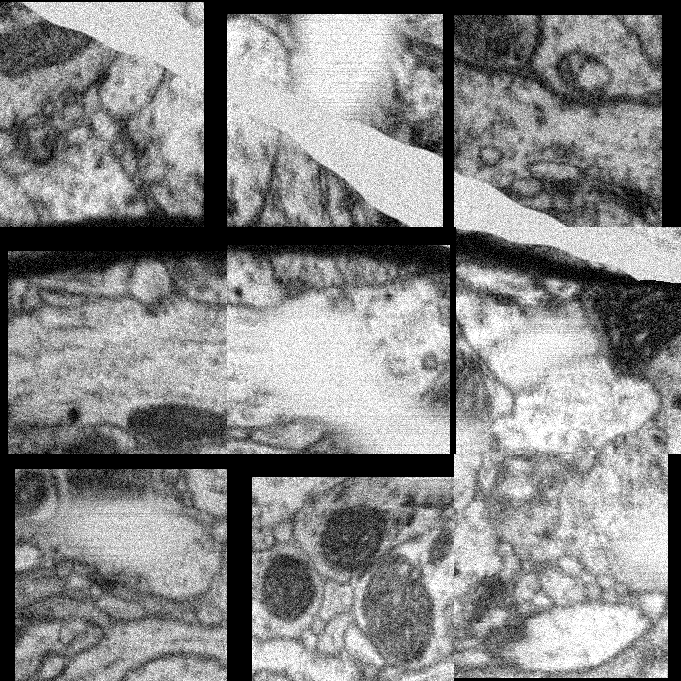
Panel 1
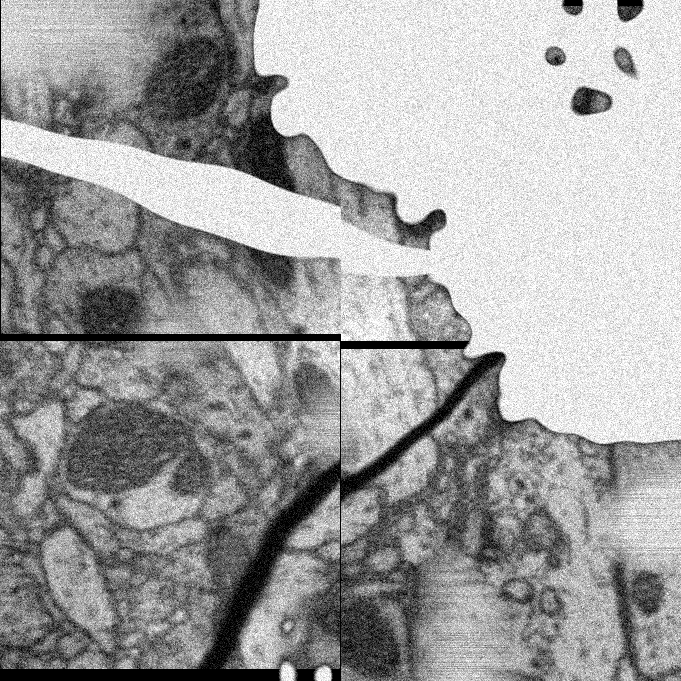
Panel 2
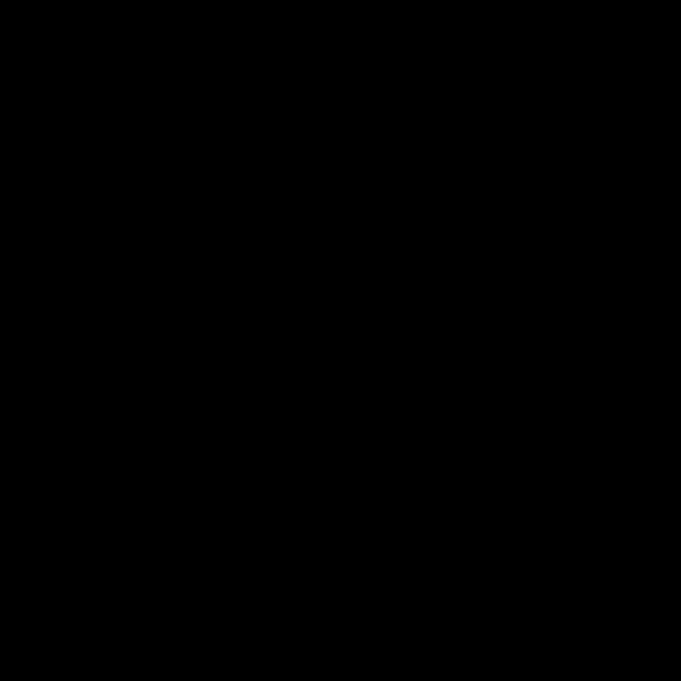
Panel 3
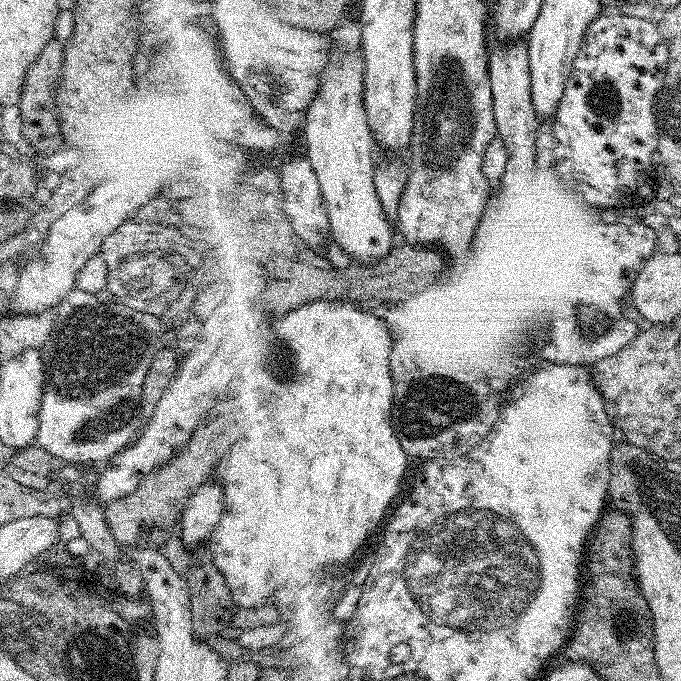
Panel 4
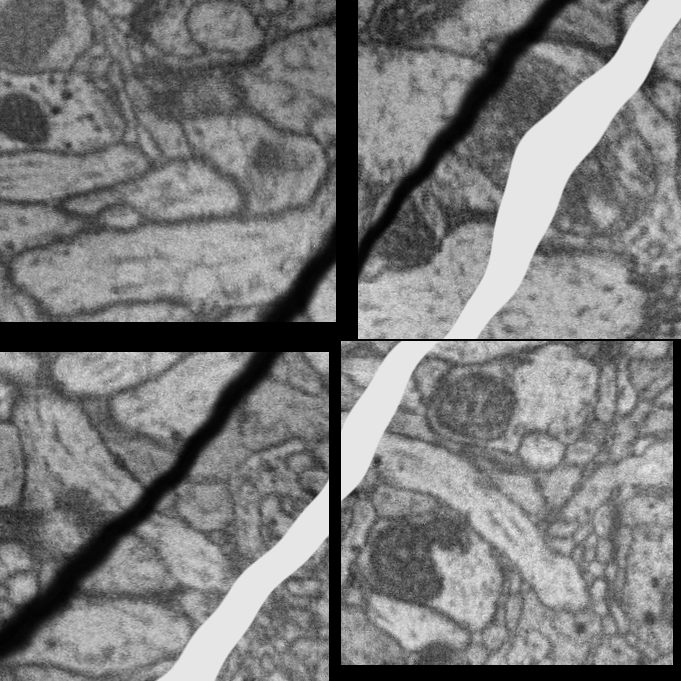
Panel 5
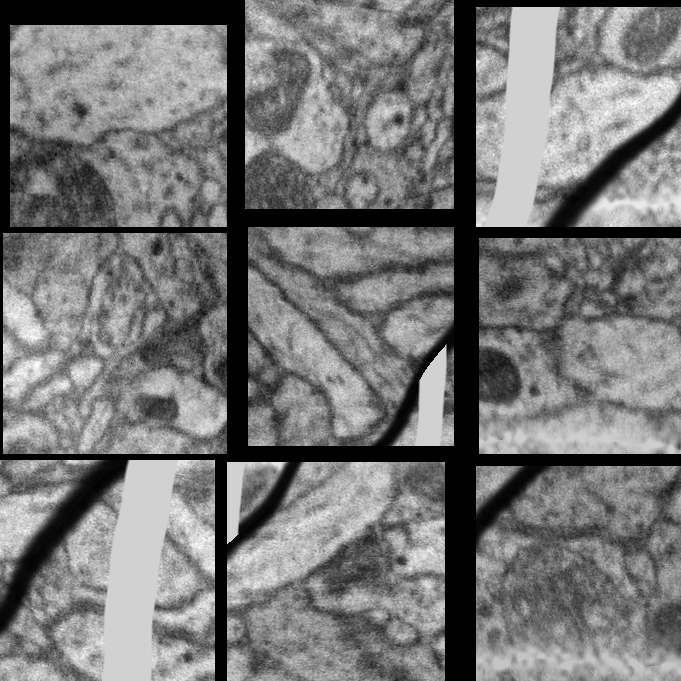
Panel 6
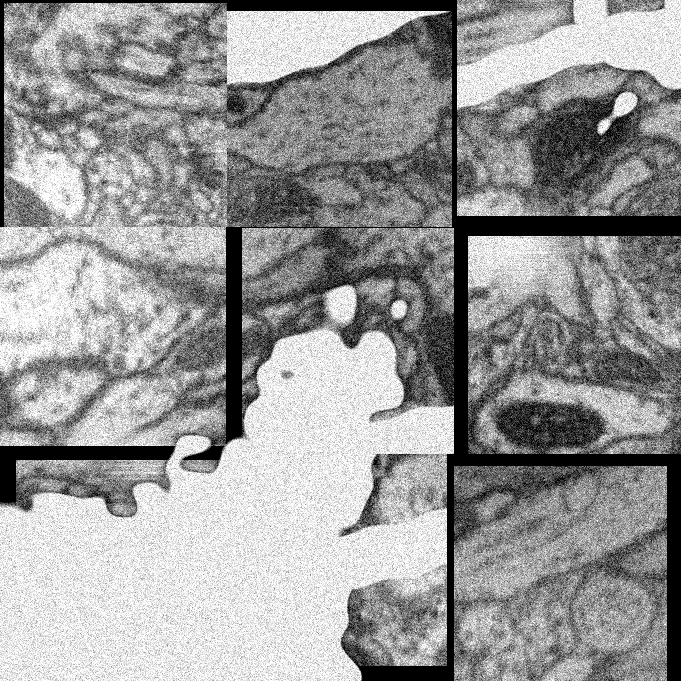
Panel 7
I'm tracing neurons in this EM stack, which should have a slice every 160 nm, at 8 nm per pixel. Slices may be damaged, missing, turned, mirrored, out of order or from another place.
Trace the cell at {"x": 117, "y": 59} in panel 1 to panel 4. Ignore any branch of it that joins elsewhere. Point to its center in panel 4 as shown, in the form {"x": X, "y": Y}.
{"x": 662, "y": 289}

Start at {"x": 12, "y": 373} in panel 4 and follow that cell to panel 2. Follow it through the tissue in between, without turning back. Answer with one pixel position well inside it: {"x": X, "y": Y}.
{"x": 79, "y": 590}

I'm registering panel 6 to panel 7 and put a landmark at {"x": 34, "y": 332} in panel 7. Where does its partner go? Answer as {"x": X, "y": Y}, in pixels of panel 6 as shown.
{"x": 550, "y": 160}

